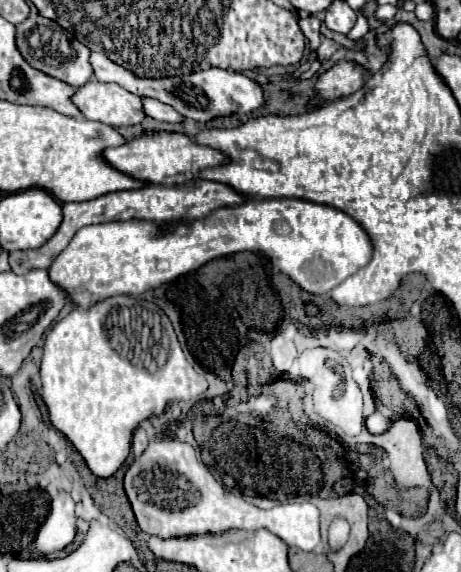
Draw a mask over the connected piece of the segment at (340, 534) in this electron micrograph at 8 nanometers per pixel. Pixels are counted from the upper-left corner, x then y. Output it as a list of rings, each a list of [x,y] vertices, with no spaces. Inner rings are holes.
[[[336,519],[332,525],[330,525],[330,533],[328,533],[328,541],[330,541],[330,547],[332,549],[338,549],[340,545],[344,545],[344,541],[348,539],[348,525],[344,519]]]

